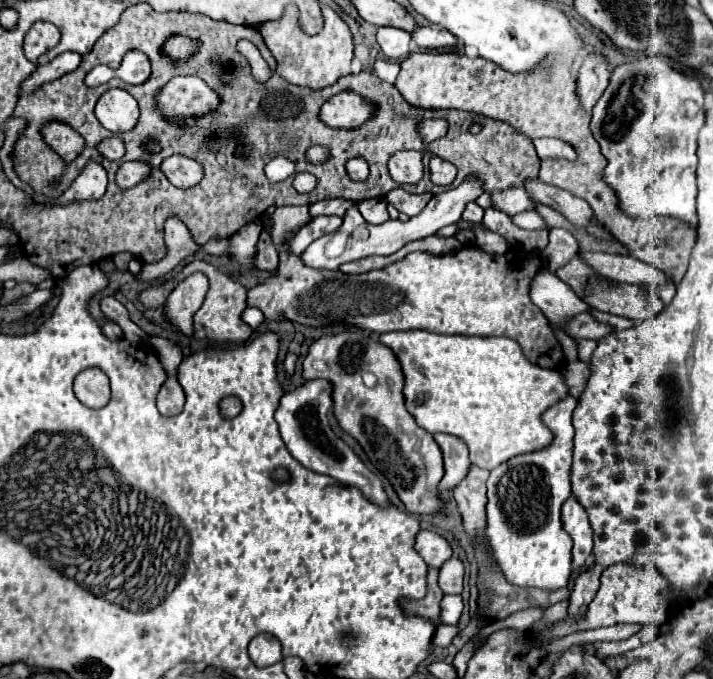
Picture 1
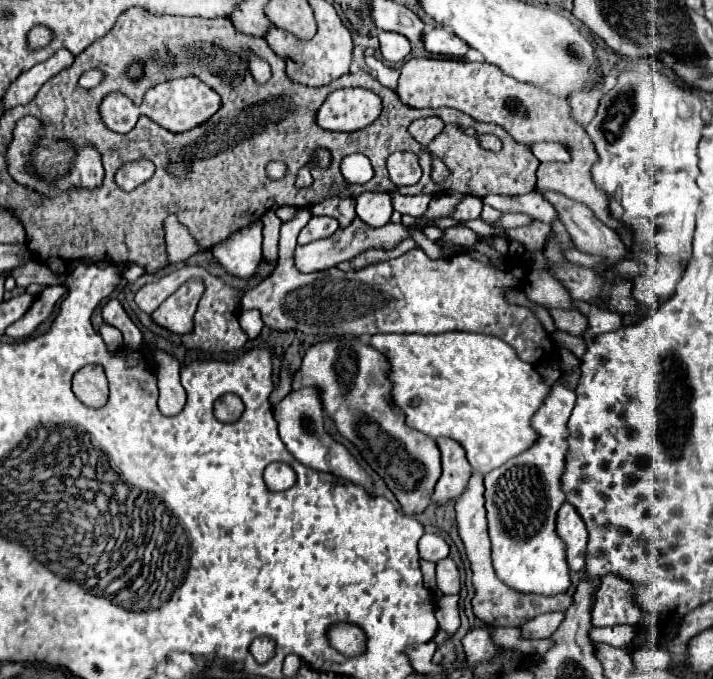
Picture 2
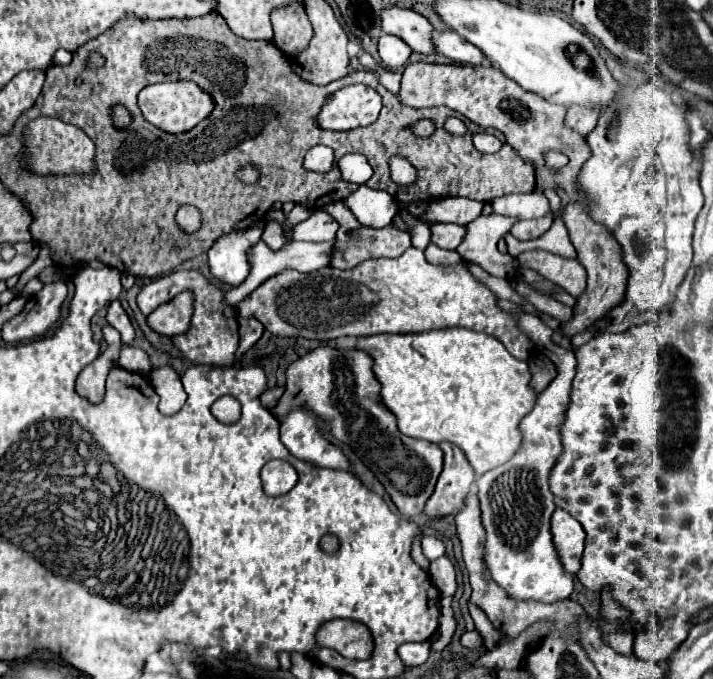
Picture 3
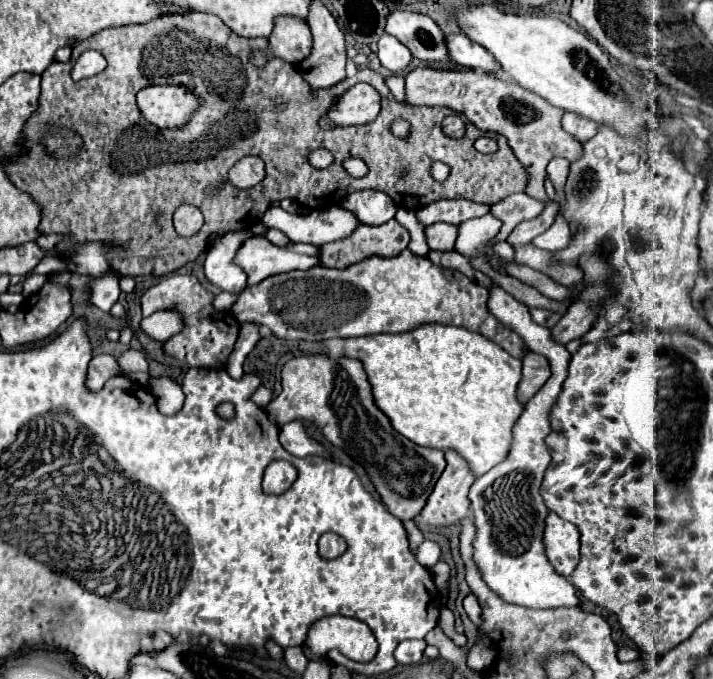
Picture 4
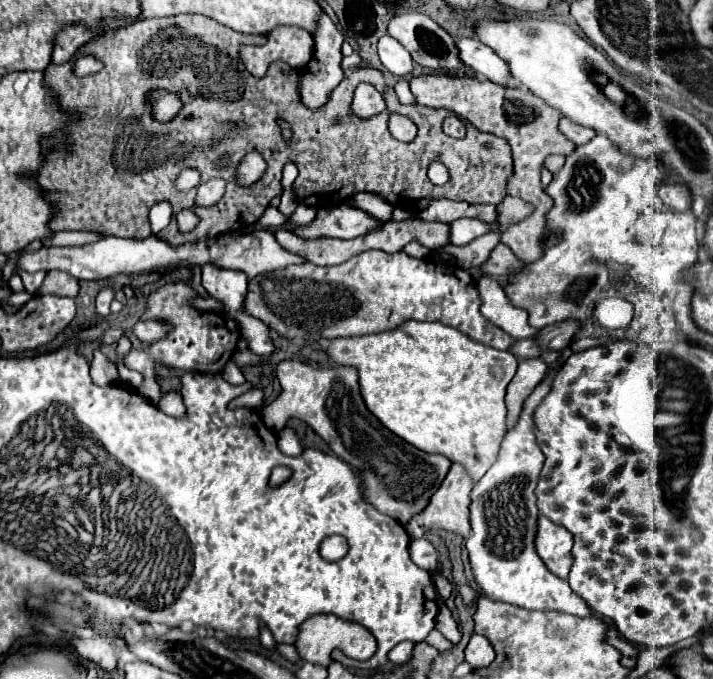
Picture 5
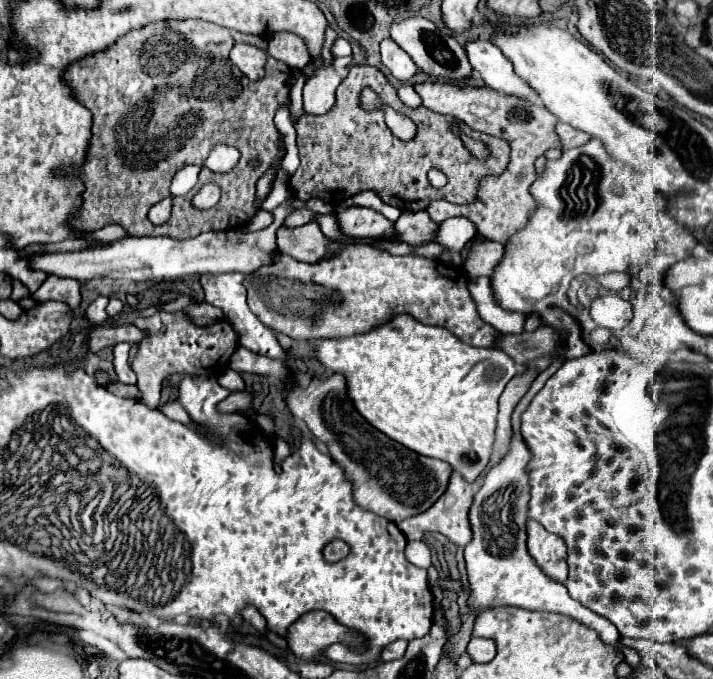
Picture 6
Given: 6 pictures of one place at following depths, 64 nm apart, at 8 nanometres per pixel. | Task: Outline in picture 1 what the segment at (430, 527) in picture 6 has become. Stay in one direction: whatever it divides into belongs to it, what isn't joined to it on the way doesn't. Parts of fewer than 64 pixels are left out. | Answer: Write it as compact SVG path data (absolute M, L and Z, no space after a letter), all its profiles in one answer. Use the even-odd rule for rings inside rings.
M440 432L434 434L434 440L442 448L444 470L446 470L446 474L444 474L442 482L440 482L440 490L454 488L468 474L468 468L470 468L468 446L464 444L464 440L460 440L456 436L440 434Z

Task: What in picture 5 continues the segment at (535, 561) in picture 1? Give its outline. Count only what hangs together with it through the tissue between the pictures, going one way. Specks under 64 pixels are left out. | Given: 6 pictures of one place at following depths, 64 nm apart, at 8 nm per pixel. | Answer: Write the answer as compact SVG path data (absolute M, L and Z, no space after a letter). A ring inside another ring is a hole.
M482 276L476 284L478 284L480 296L482 296L482 308L480 310L490 322L500 326L504 332L516 336L518 340L538 336L540 330L532 328L528 324L528 312L524 308L514 306L498 282ZM544 352L544 360L550 366L550 374L524 402L524 410L516 426L506 434L496 464L474 484L470 494L470 524L472 534L465 547L470 554L474 582L486 592L488 598L508 602L528 610L558 610L576 616L592 616L586 602L572 592L566 580L554 576L534 548L540 512L536 508L536 484L540 468L544 466L544 454L540 452L534 438L534 412L552 390L560 352Z

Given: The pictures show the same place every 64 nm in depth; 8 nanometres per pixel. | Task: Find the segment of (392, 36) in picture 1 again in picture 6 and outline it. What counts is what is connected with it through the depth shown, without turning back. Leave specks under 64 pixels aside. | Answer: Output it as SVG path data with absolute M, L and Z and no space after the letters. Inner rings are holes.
M386 38L384 42L380 42L380 54L382 54L382 64L400 82L408 82L418 70L412 58L392 38Z

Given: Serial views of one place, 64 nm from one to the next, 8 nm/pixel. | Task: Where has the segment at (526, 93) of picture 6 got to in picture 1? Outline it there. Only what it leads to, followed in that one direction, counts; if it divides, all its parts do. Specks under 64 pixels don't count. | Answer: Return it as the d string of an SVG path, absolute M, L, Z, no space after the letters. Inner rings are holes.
M418 26L412 32L412 40L422 48L422 50L438 50L438 48L454 48L456 46L456 36L452 36L448 30L438 28L438 26Z

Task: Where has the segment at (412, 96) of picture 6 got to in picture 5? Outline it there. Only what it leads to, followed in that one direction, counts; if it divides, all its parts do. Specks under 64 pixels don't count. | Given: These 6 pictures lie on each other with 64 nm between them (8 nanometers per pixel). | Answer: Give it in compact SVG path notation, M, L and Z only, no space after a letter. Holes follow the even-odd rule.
M400 78L396 84L394 84L394 92L398 96L398 100L402 104L414 104L414 98L412 98L412 92L408 88L408 80L406 78Z

